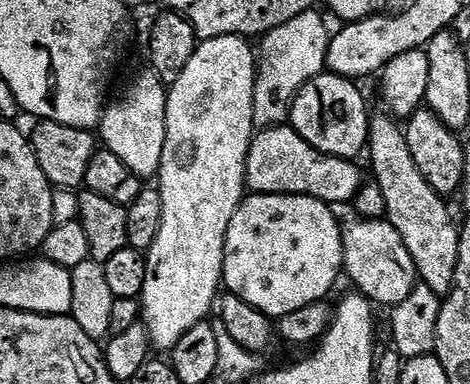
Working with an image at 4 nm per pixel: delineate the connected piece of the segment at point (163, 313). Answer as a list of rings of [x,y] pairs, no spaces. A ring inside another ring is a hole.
[[[236,33],[205,38],[194,50],[192,59],[188,59],[186,66],[173,78],[166,94],[166,138],[156,181],[156,188],[162,195],[162,222],[148,250],[148,272],[140,298],[141,320],[149,334],[149,344],[155,350],[173,350],[189,329],[203,324],[211,316],[210,308],[213,305],[215,308],[220,297],[218,285],[220,289],[223,284],[228,227],[248,193],[246,160],[256,136],[252,111],[256,49],[246,41],[249,40],[245,36]]]

